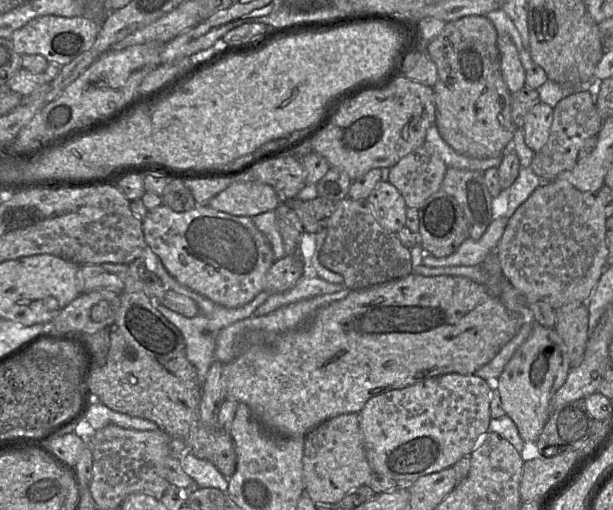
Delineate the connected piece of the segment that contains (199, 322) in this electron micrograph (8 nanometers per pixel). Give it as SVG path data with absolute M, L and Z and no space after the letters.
M151 258L151 271L157 275L157 277L162 282L166 290L171 290L181 295L187 296L194 300L199 309L200 313L196 317L187 318L179 313L176 313L159 302L153 301L153 306L156 310L171 324L173 324L182 334L185 342L186 357L189 362L195 367L200 383L203 385L210 366L214 362L214 351L216 347L216 339L219 332L228 327L229 325L251 317L253 312L271 295L266 291L259 293L253 300L249 303L238 307L238 308L226 308L218 305L208 298L200 295L199 293L193 291L192 289L180 284L175 278L173 278L167 270L164 268L163 264L157 258Z

